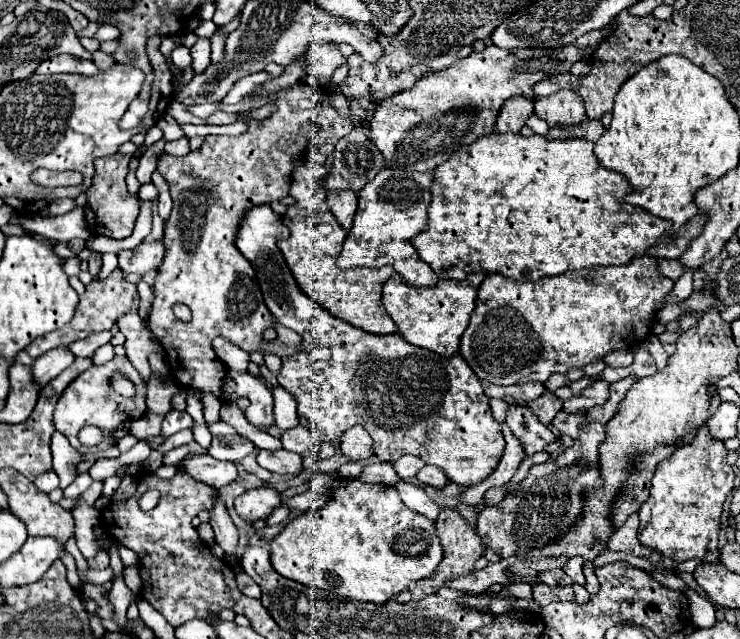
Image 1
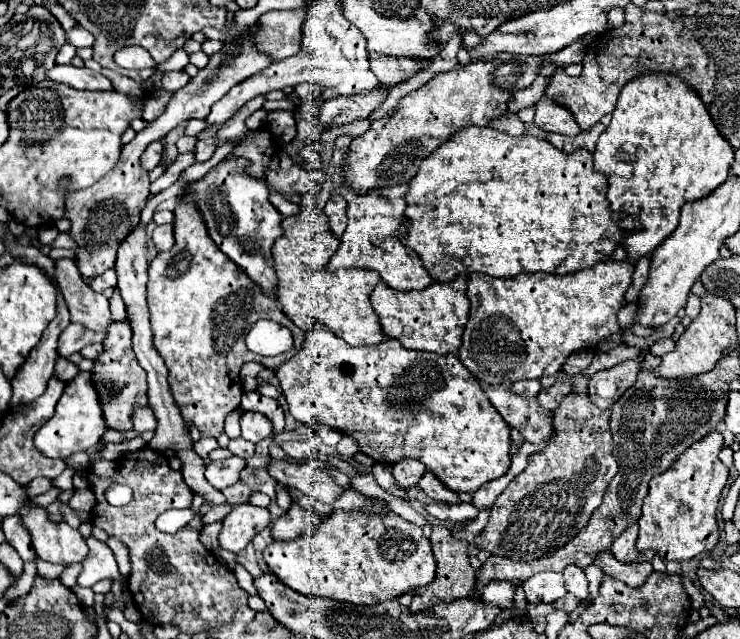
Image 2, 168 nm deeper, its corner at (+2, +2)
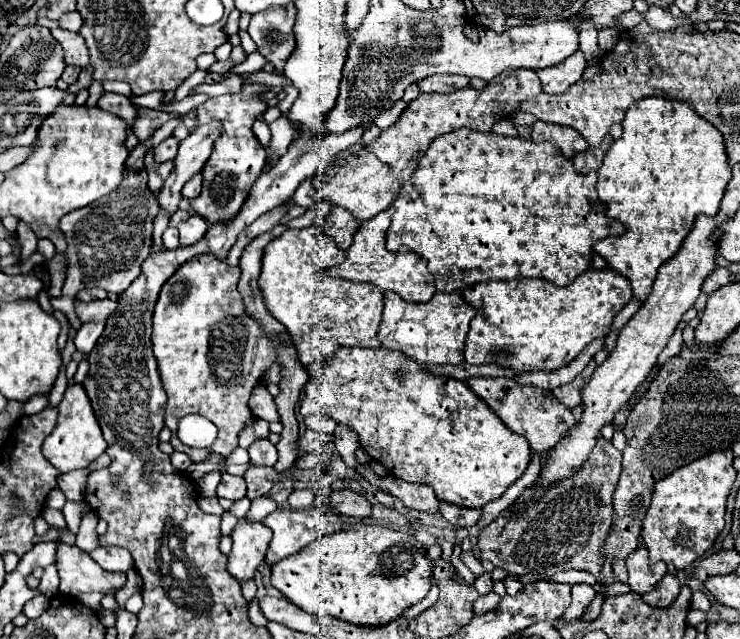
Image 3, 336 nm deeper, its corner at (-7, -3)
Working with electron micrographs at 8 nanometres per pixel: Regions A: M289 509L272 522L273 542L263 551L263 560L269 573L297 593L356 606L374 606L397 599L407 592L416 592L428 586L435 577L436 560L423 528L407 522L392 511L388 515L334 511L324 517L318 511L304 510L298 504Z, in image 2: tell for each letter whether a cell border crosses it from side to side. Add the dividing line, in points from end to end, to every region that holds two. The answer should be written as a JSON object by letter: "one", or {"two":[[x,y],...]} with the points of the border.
{"A":{"two":[[323,516],[322,520],[313,530],[302,533],[293,540],[273,541]]}}

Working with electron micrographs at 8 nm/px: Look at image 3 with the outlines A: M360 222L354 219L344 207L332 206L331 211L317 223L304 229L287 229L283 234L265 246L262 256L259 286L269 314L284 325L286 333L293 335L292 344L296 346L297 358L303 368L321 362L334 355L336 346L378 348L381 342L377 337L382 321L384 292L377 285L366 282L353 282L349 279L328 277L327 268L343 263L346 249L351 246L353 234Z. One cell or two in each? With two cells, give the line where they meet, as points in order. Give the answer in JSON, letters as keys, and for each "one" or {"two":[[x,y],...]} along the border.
{"A":{"two":[[317,223],[334,242],[345,250]]}}

